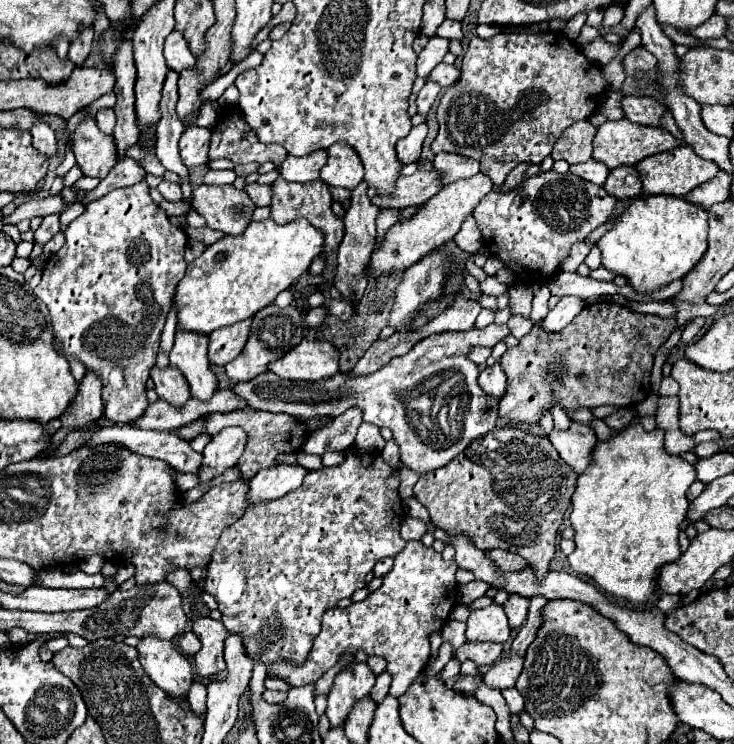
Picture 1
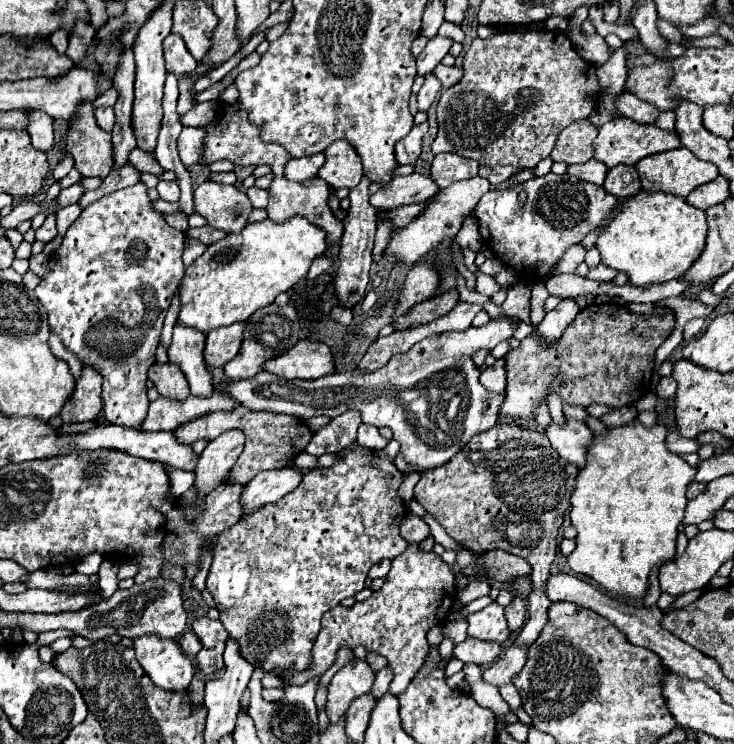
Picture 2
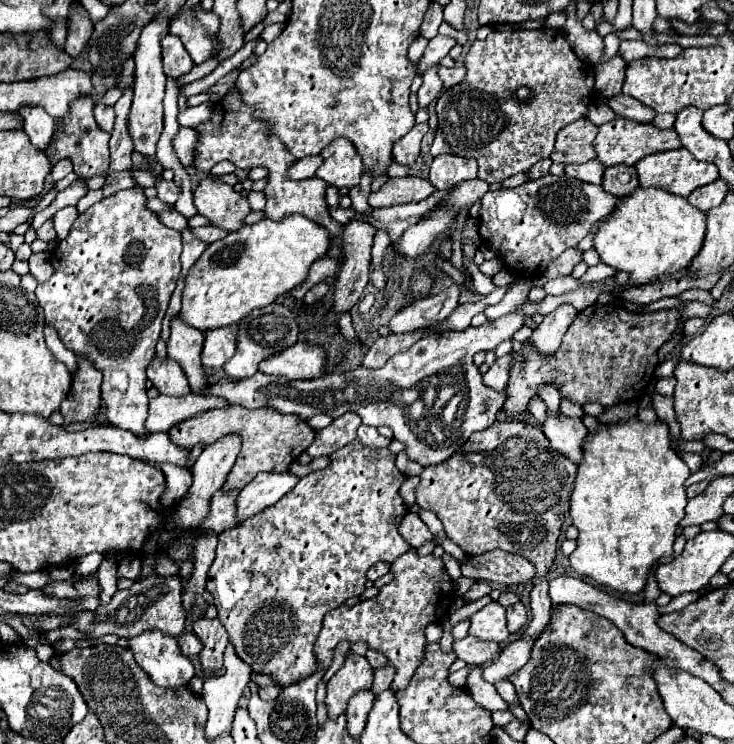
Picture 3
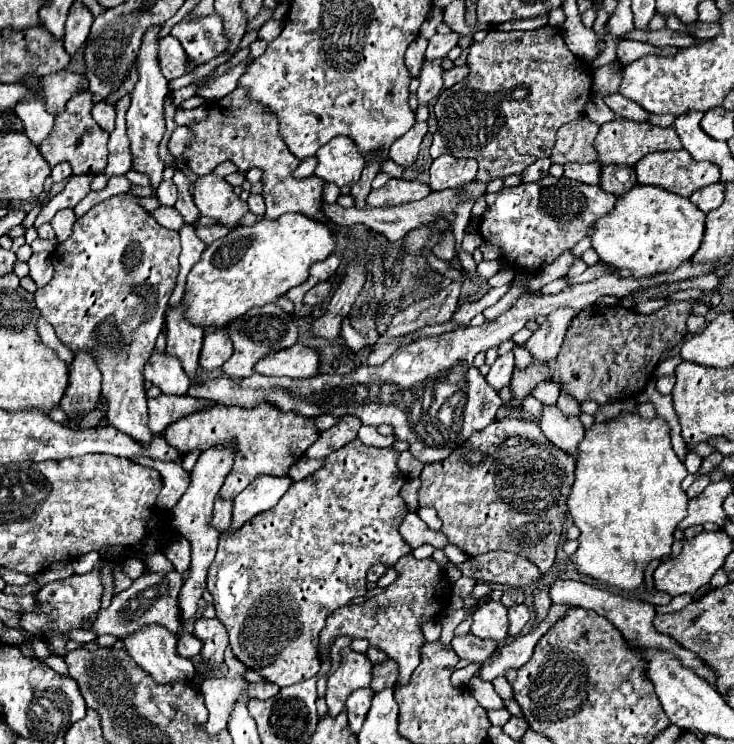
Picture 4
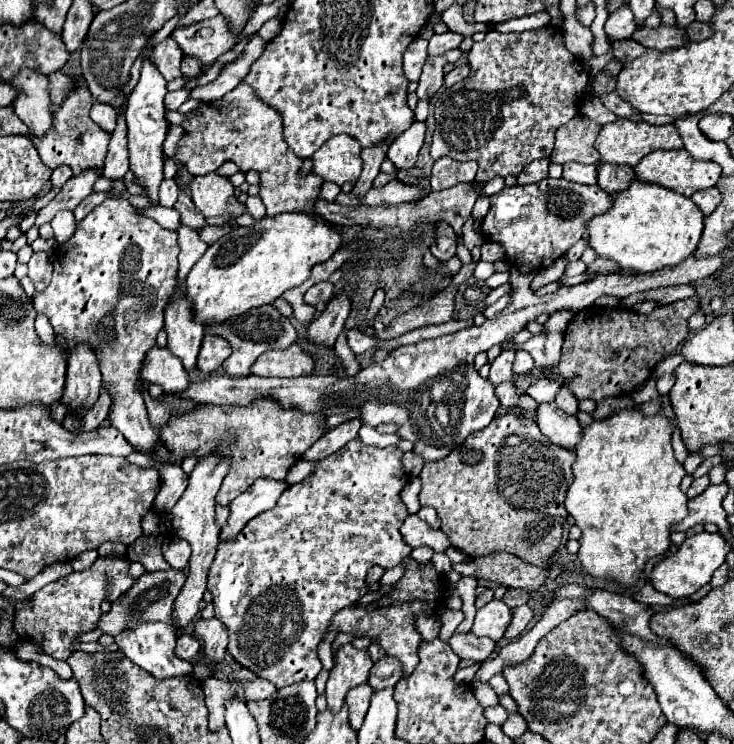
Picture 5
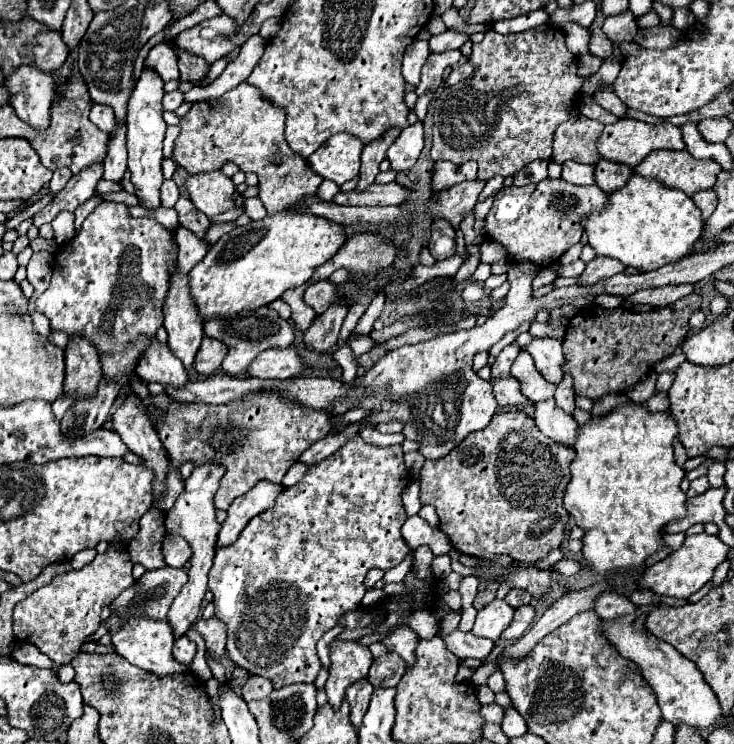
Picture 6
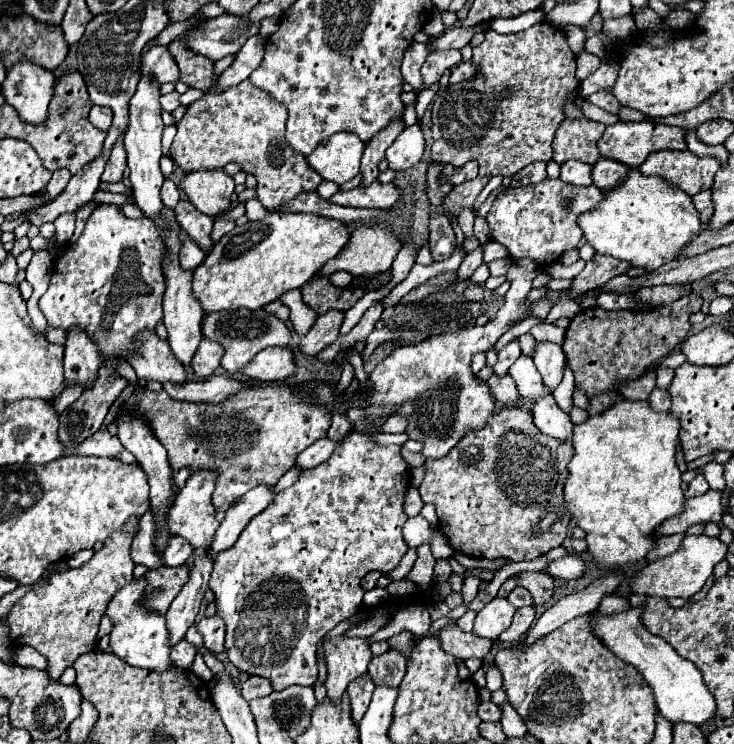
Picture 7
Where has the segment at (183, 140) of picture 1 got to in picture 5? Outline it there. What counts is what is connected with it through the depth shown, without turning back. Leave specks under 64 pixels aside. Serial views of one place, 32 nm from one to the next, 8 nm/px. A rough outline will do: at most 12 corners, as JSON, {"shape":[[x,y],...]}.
{"shape":[[170,126],[164,140],[164,156],[174,158],[182,126]]}

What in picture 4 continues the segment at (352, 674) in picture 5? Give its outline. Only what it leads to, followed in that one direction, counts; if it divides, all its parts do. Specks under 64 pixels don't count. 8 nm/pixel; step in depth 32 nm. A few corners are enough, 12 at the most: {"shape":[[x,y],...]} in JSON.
{"shape":[[350,646],[328,678],[326,704],[338,716],[350,692],[370,686],[372,662]]}

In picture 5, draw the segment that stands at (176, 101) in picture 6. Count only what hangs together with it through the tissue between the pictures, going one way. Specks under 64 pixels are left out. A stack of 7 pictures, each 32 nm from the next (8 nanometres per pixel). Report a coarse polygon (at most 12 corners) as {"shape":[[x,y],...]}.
{"shape":[[188,90],[168,92],[166,110],[176,110],[188,96]]}

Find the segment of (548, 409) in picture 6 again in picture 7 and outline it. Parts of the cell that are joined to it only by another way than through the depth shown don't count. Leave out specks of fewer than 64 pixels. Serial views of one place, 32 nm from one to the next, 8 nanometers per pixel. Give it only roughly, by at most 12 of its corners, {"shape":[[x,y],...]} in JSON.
{"shape":[[550,394],[534,400],[542,434],[572,440],[574,424]]}

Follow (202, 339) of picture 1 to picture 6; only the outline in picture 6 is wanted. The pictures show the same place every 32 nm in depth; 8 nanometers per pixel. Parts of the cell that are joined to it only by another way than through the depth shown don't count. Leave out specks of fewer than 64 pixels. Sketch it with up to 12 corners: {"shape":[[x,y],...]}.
{"shape":[[172,270],[164,300],[170,350],[192,366],[202,322],[188,274]]}

